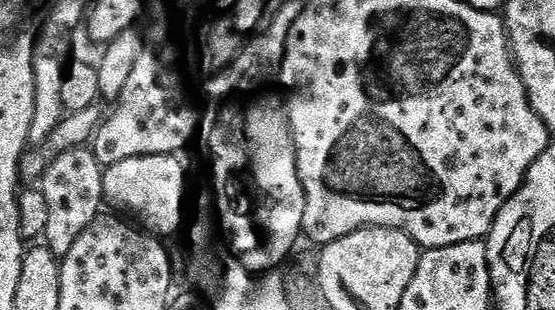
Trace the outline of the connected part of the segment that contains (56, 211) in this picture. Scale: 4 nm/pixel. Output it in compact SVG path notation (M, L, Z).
M90 147L69 149L68 151L58 154L58 156L50 162L50 166L44 171L44 175L40 179L40 188L44 195L44 203L48 203L48 227L44 234L44 245L45 248L52 251L54 257L59 259L66 257L68 251L72 251L72 243L76 243L76 239L80 239L83 231L103 212L103 172L104 167L96 159L93 148Z

